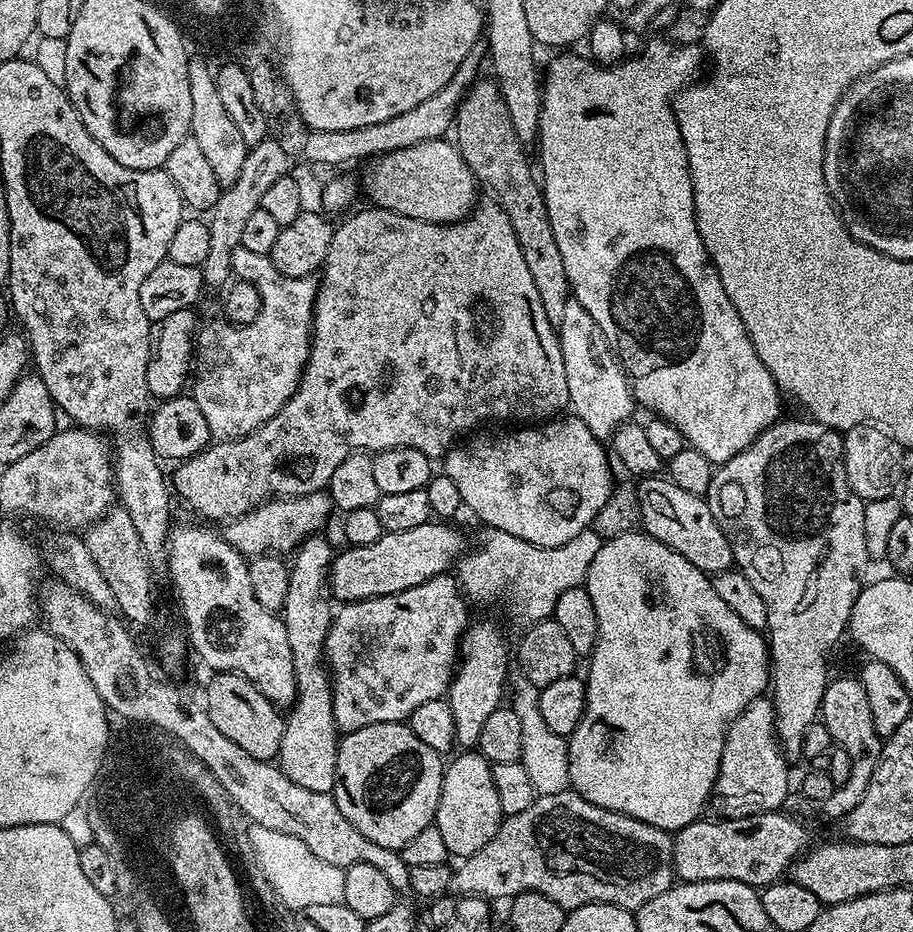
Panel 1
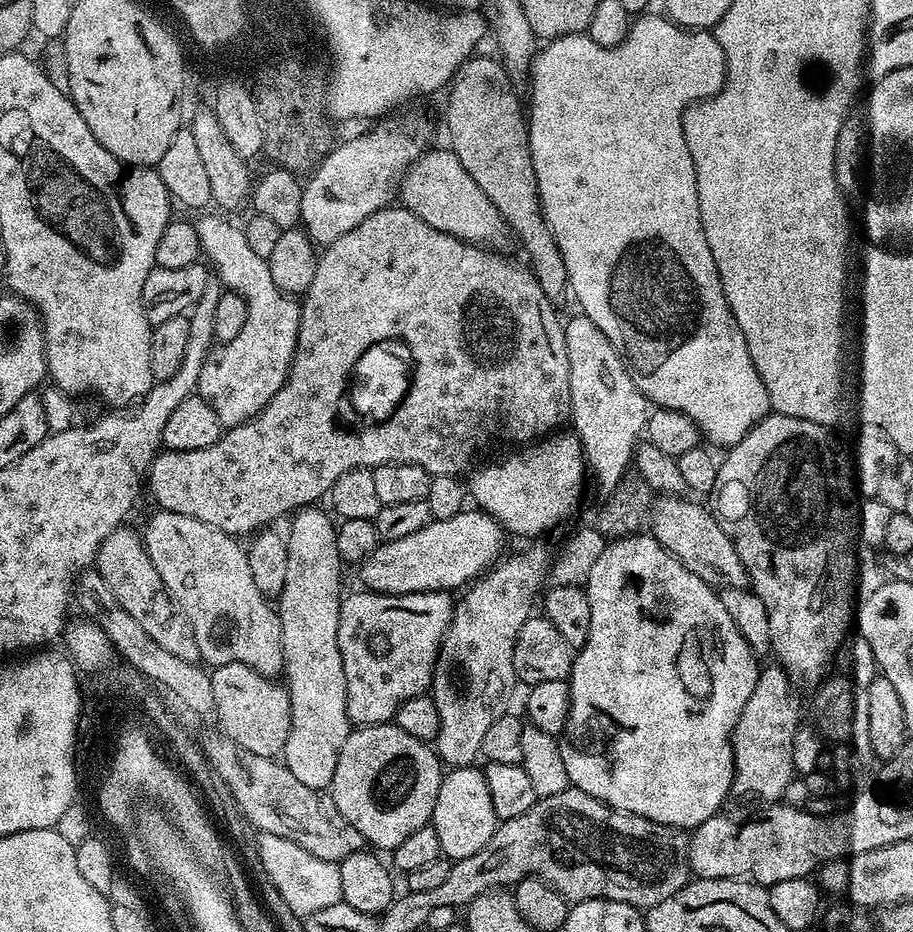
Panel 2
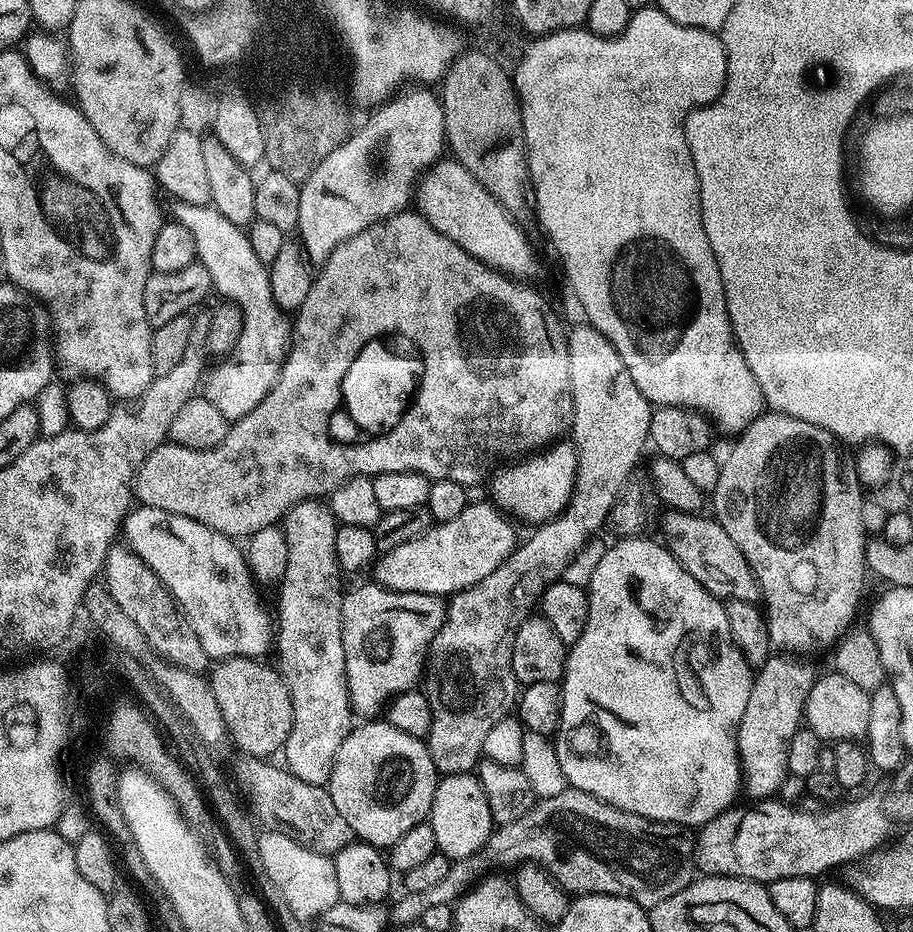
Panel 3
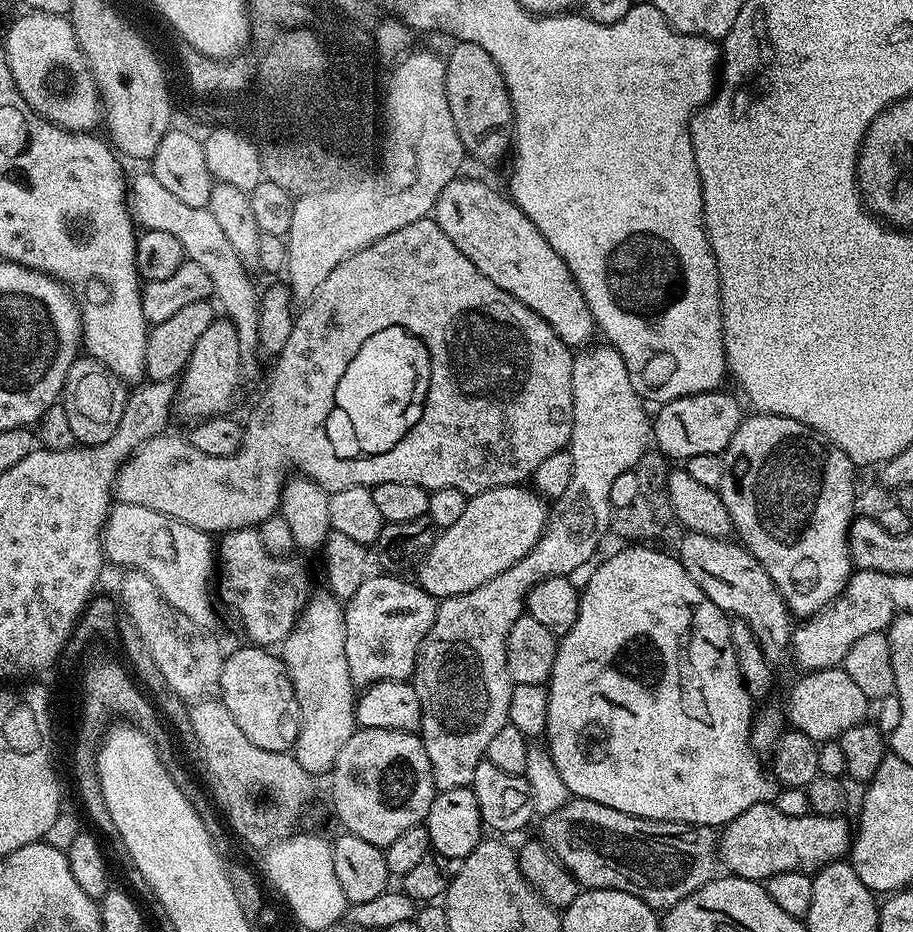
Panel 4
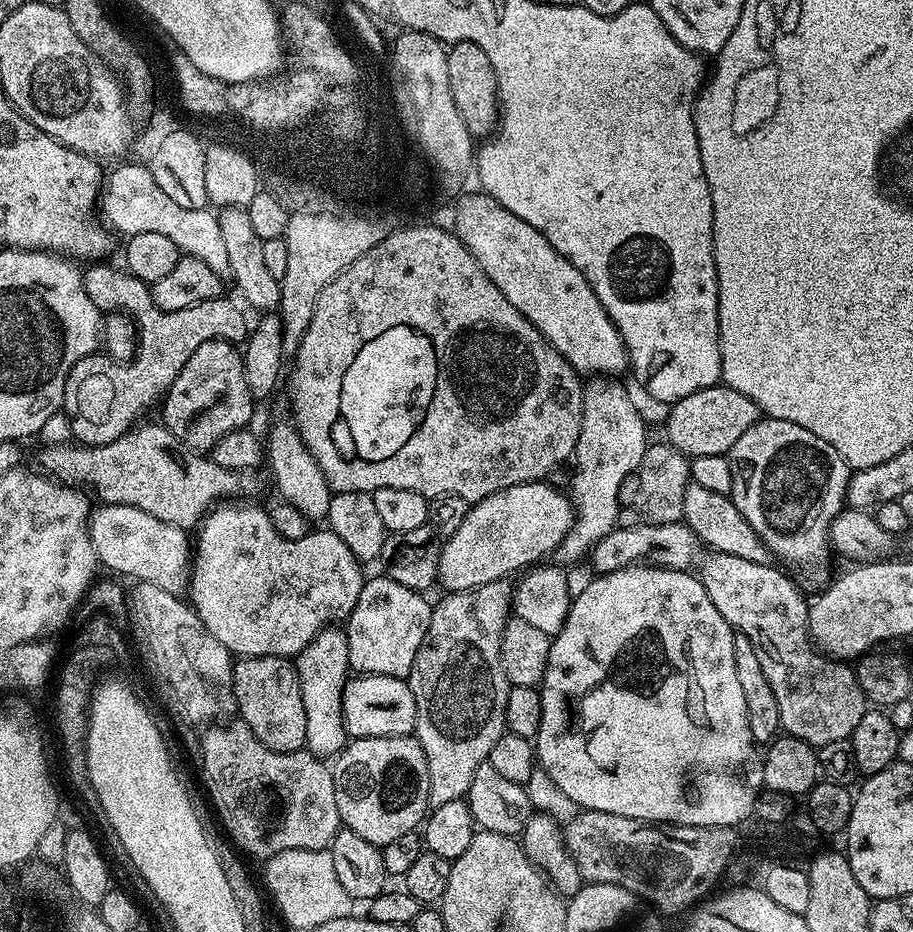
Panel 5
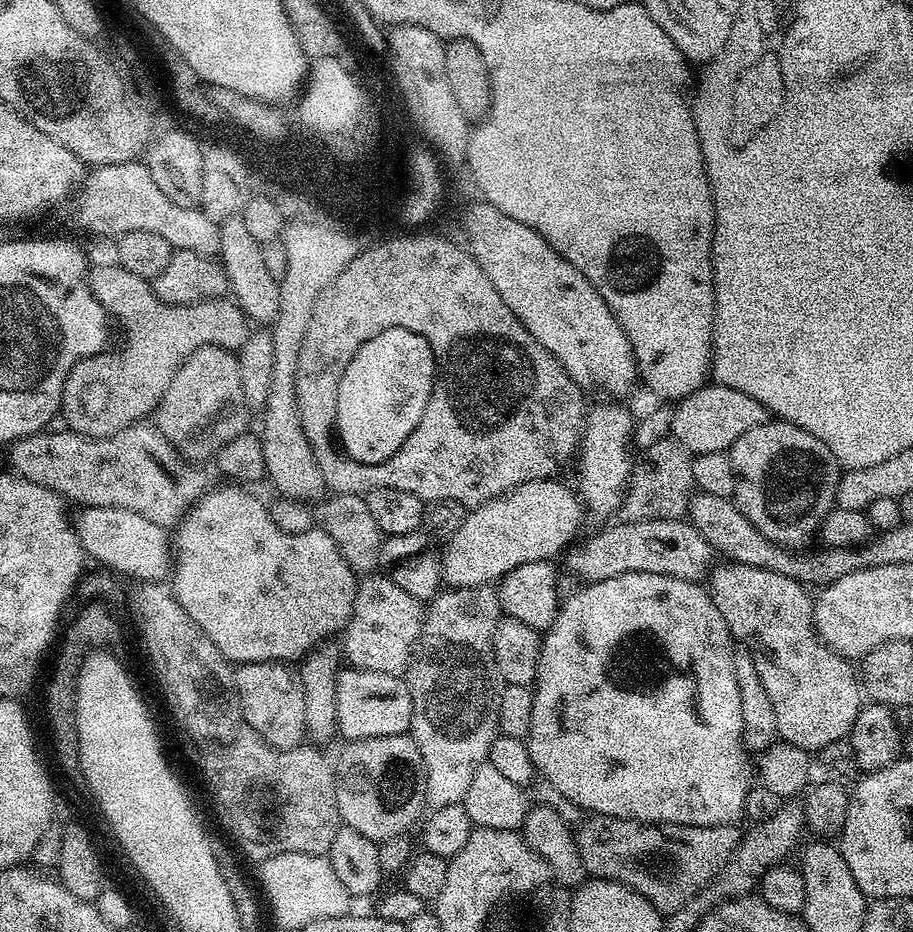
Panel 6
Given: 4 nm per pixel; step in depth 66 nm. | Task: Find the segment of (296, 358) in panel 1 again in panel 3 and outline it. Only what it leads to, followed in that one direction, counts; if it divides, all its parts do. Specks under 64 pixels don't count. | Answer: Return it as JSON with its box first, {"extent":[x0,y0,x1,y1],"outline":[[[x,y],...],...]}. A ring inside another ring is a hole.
{"extent":[171,200,290,422],"outline":[[[178,200],[171,206],[173,207],[171,219],[188,231],[196,247],[196,260],[202,266],[206,266],[206,270],[210,270],[213,289],[217,293],[221,292],[224,295],[221,297],[227,303],[239,306],[240,313],[244,315],[242,334],[238,338],[234,350],[227,355],[225,360],[228,361],[212,377],[210,377],[211,375],[207,377],[202,392],[202,396],[213,403],[229,422],[235,422],[241,420],[246,414],[250,414],[250,410],[254,410],[254,406],[258,406],[258,402],[262,402],[262,398],[266,398],[266,394],[274,386],[280,368],[284,365],[284,357],[288,354],[290,324],[289,321],[284,321],[287,320],[285,315],[272,298],[268,268],[262,262],[258,262],[258,254],[254,254],[254,250],[250,250],[248,237],[239,225],[230,222],[228,218],[222,218],[219,210],[207,204],[190,206],[186,202]]]}

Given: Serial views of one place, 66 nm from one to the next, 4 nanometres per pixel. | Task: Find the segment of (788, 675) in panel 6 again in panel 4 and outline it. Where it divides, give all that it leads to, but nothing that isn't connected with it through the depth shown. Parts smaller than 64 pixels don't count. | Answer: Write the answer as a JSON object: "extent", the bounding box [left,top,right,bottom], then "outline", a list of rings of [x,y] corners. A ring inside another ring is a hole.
{"extent":[678,531,870,742],"outline":[[[685,531],[683,535],[684,537],[680,540],[680,552],[678,551],[680,565],[687,570],[690,578],[694,578],[694,582],[698,582],[698,586],[706,594],[706,598],[710,598],[710,602],[714,602],[714,606],[718,606],[729,617],[745,620],[750,626],[750,630],[754,630],[754,634],[760,640],[760,649],[769,661],[777,662],[776,660],[782,659],[784,655],[787,657],[790,652],[788,623],[793,623],[794,617],[788,611],[782,594],[774,586],[770,574],[766,574],[766,570],[749,554],[748,549],[735,539],[707,537],[706,534],[689,531]],[[843,667],[817,668],[803,674],[805,676],[788,692],[786,720],[795,731],[806,734],[811,740],[823,742],[839,740],[850,726],[865,723],[867,716],[864,715],[870,708],[870,702]]]}

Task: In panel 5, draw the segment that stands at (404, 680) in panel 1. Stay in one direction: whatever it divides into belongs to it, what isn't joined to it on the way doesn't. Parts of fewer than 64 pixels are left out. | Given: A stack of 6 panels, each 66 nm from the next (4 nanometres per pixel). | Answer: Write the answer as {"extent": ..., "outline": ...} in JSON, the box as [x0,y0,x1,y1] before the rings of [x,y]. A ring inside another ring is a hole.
{"extent":[347,574,432,678],"outline":[[[386,574],[379,575],[373,580],[365,579],[362,594],[358,594],[358,602],[347,618],[348,666],[356,674],[407,678],[418,646],[426,638],[432,604],[427,595],[402,586],[402,582],[394,582]]]}

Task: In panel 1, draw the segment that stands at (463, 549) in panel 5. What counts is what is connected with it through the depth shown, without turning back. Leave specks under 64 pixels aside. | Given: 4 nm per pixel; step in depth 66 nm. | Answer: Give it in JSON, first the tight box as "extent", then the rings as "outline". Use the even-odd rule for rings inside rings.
{"extent":[328,522,462,602],"outline":[[[429,522],[422,526],[414,526],[414,530],[398,530],[397,532],[385,532],[378,542],[366,546],[348,546],[345,552],[337,551],[332,557],[332,567],[328,574],[330,592],[340,602],[354,600],[372,600],[375,596],[389,596],[398,594],[402,590],[410,590],[410,586],[418,586],[435,576],[445,575],[448,568],[457,563],[462,555],[460,548],[459,532],[451,528],[448,522]]]}

